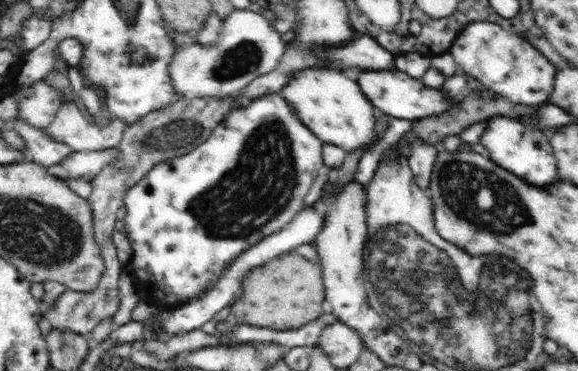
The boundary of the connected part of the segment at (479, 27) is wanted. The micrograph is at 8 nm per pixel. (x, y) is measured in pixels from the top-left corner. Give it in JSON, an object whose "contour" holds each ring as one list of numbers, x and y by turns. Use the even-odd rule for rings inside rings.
{"contour":[[474,20,456,34,448,52,464,73,477,78,485,87,508,101,524,106,549,104,557,69,523,36,512,33,495,22]]}

